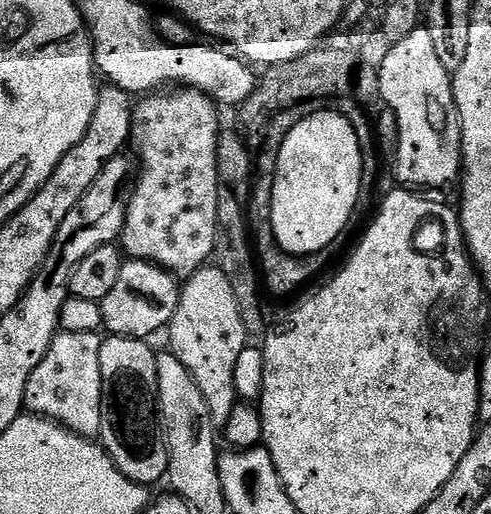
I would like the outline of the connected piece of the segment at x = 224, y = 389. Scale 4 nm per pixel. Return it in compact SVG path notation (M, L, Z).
M209 263L183 282L180 290L180 302L174 311L172 321L168 324L166 336L170 351L194 375L194 383L198 383L198 391L202 391L202 399L206 399L206 407L210 407L212 424L223 427L230 419L230 411L238 403L234 387L234 366L238 364L238 355L249 348L250 338L242 323L242 311L238 311L238 299L234 299L234 287L230 287L230 279L215 264Z

